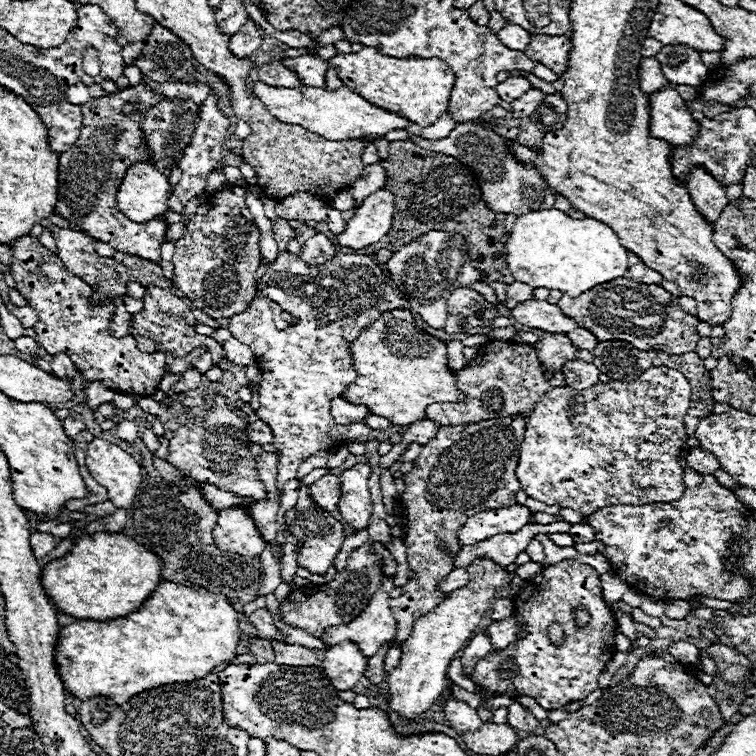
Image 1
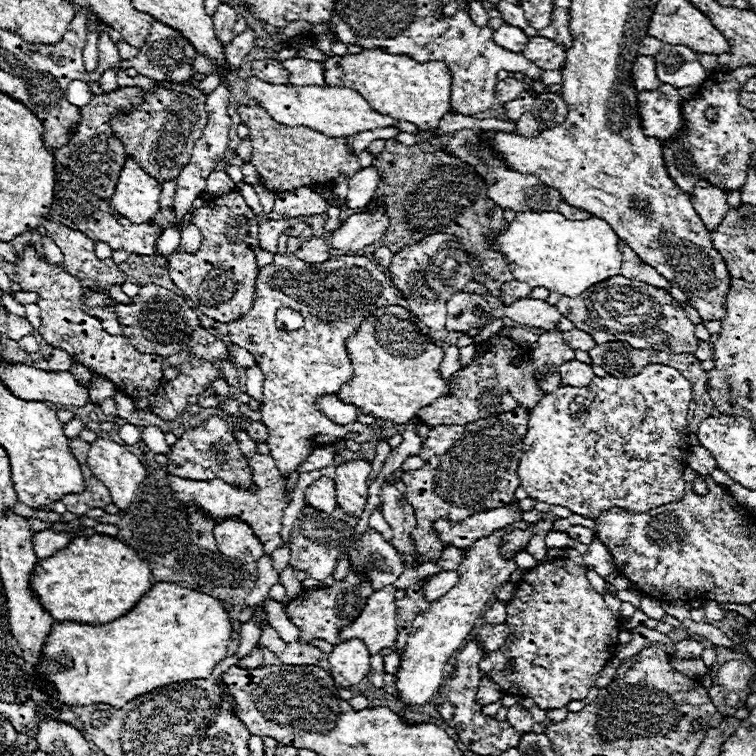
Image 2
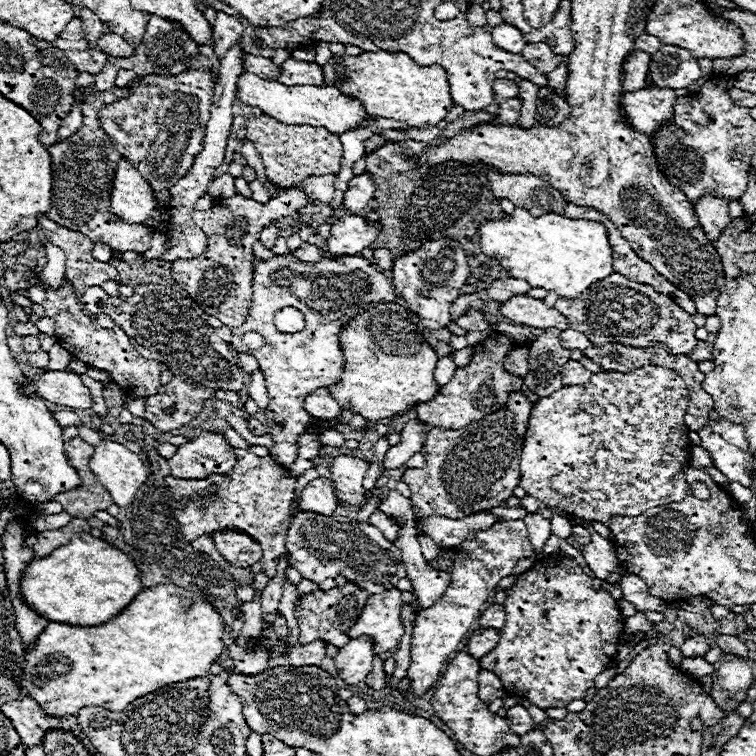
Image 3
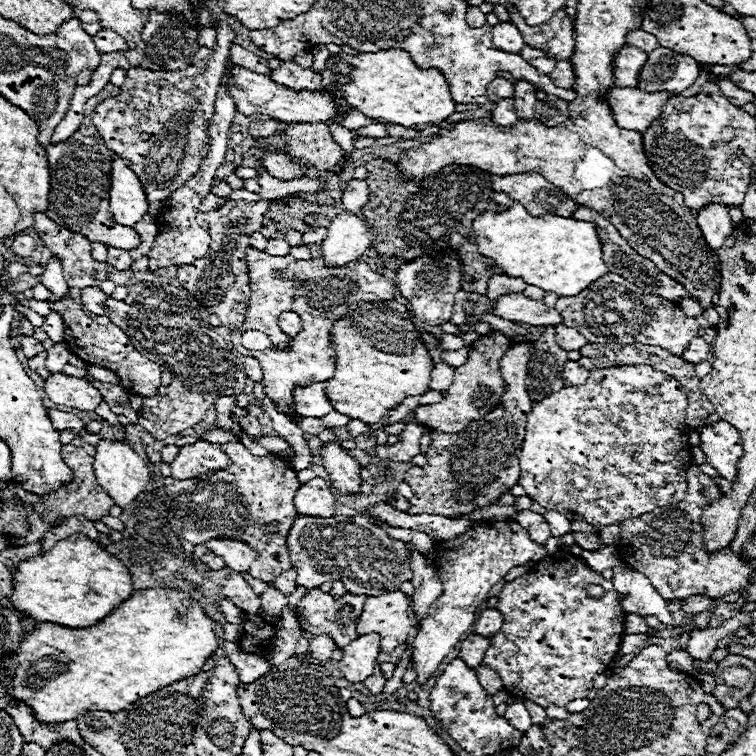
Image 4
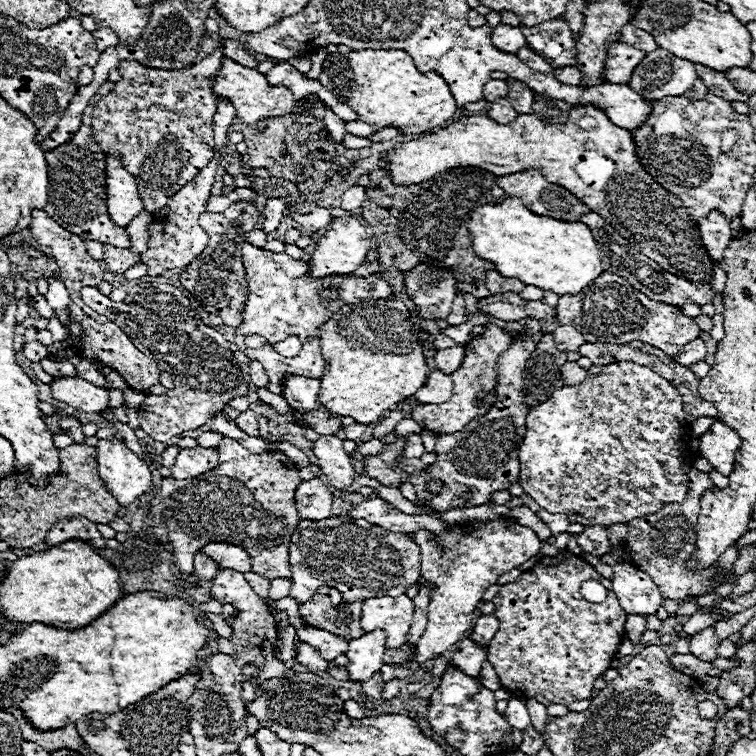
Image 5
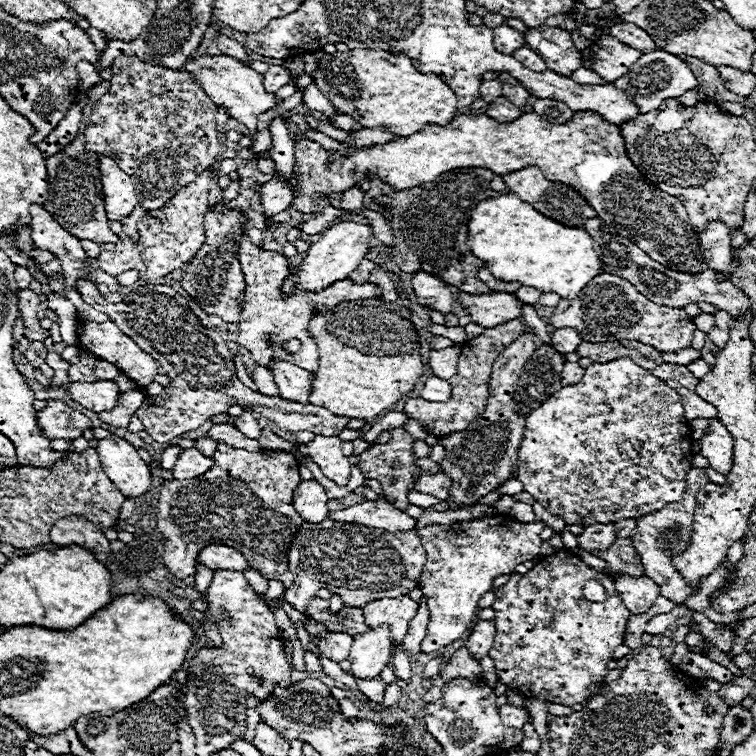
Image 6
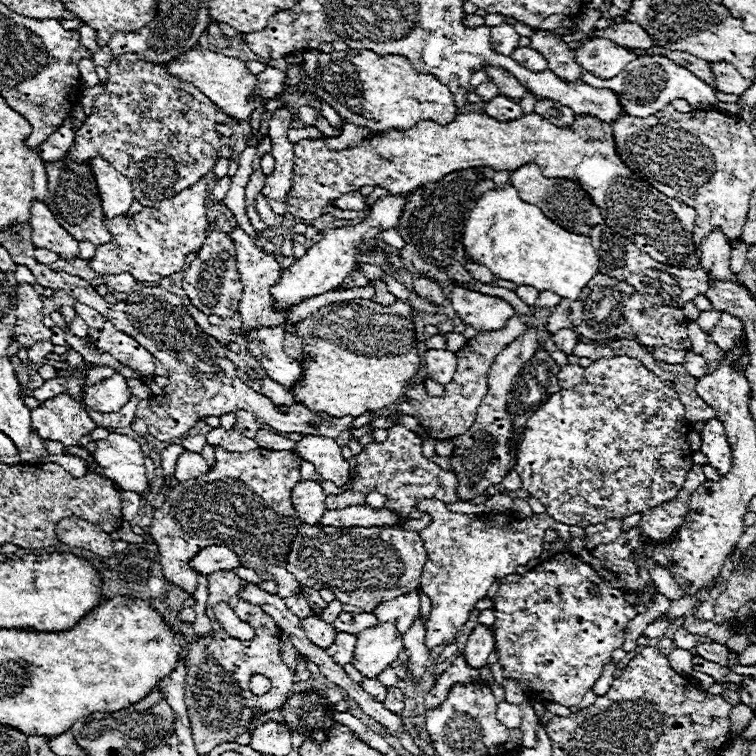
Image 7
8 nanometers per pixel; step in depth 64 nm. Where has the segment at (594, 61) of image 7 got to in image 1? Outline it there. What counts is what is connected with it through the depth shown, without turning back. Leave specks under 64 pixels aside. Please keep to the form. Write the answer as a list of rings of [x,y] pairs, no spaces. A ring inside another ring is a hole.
[[[642,58],[638,76],[640,76],[640,90],[646,94],[652,94],[654,90],[660,90],[662,86],[668,84],[666,78],[662,78],[662,70],[658,70],[656,58]]]

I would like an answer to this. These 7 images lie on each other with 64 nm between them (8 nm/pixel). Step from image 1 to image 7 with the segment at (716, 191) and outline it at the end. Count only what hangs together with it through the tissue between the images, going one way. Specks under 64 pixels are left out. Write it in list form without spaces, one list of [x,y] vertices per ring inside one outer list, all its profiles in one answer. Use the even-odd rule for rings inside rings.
[[[714,230],[708,234],[708,238],[702,242],[700,248],[700,264],[708,272],[710,280],[720,282],[734,282],[738,284],[736,274],[730,272],[730,244],[726,242],[726,236],[722,230]]]

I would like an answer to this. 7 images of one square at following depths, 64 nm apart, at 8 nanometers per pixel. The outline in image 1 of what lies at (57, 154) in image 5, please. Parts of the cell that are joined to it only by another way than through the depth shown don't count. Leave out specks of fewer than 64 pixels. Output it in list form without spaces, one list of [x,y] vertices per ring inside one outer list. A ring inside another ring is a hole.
[[[130,86],[124,90],[118,90],[114,94],[102,96],[102,98],[90,98],[92,102],[86,102],[82,106],[82,128],[80,136],[74,142],[74,146],[60,154],[58,160],[58,202],[54,206],[54,214],[68,220],[74,226],[80,226],[86,234],[90,234],[94,240],[108,242],[112,248],[140,256],[152,262],[160,262],[160,242],[162,242],[162,220],[156,218],[154,222],[146,222],[138,226],[136,222],[130,222],[116,206],[114,206],[114,194],[118,194],[118,186],[122,182],[122,176],[126,174],[128,166],[132,162],[146,162],[148,154],[146,148],[138,150],[140,144],[140,130],[138,130],[138,118],[128,118],[122,114],[122,106],[128,100],[140,102],[140,110],[146,110],[146,106],[160,102],[164,96],[156,94],[148,88]]]

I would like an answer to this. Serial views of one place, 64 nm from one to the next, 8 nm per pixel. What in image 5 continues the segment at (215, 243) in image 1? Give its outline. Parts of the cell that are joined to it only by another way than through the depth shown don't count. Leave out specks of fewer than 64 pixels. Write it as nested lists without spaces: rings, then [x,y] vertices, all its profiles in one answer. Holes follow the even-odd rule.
[[[236,202],[220,214],[204,212],[200,216],[200,226],[208,232],[210,244],[180,274],[182,286],[200,302],[200,306],[210,314],[220,316],[222,322],[228,326],[238,326],[242,322],[242,308],[248,298],[248,282],[246,282],[246,272],[242,266],[240,246],[242,242],[246,242],[246,232],[250,232],[258,220],[260,220],[260,214],[256,206],[246,202]]]

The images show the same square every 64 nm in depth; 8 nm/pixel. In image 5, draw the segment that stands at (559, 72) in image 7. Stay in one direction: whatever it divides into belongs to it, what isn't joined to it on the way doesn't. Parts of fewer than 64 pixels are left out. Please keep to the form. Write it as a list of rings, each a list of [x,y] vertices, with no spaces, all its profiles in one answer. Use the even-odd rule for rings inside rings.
[[[556,18],[556,20],[542,22],[542,26],[536,26],[536,30],[528,30],[526,26],[520,26],[520,30],[526,36],[528,46],[532,50],[538,50],[538,54],[542,54],[552,68],[578,64],[576,60],[578,50],[566,20]]]

